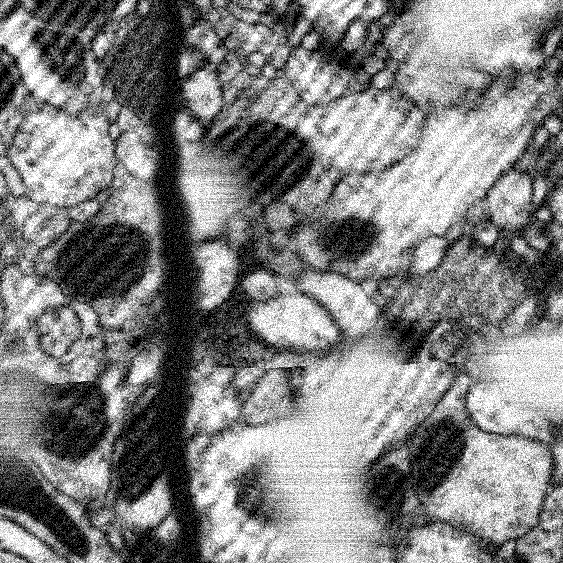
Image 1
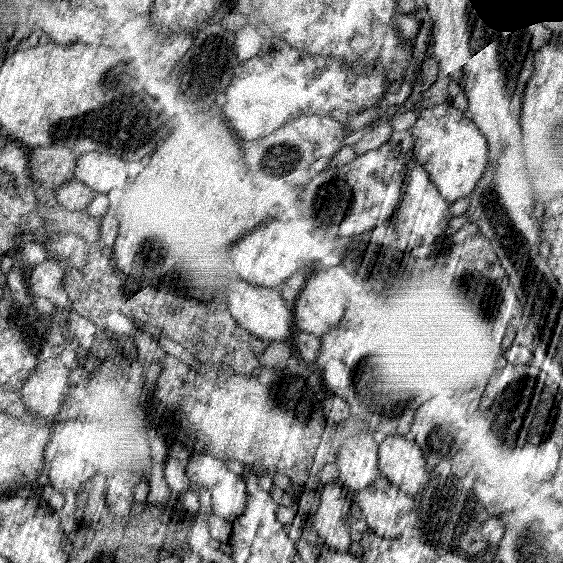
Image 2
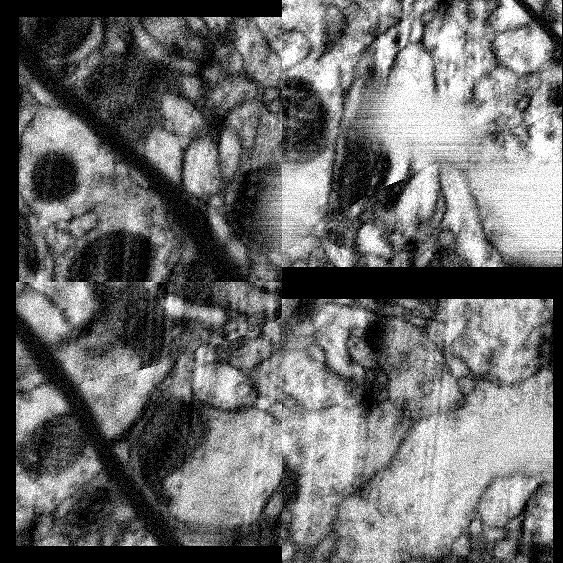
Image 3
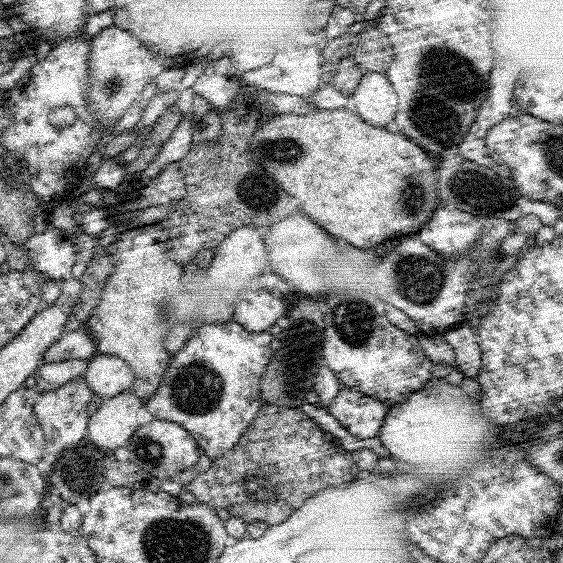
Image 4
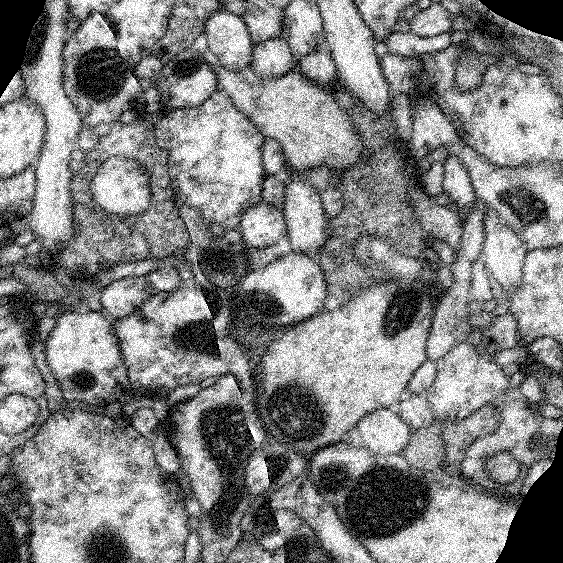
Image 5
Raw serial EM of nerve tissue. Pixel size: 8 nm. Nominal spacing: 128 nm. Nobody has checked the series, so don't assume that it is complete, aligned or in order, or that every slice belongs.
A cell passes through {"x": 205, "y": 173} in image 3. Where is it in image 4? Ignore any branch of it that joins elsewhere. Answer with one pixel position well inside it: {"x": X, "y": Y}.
{"x": 106, "y": 373}

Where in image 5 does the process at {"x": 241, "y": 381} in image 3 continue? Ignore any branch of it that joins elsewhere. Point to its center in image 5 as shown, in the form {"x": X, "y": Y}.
{"x": 383, "y": 432}

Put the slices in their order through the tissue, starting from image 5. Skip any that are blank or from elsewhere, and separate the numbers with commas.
5, 4, 2, 3, 1

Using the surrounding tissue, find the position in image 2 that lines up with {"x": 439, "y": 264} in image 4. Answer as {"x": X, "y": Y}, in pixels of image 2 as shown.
{"x": 273, "y": 123}

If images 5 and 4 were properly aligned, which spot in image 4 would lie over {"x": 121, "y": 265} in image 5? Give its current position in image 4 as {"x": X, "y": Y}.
{"x": 332, "y": 444}

